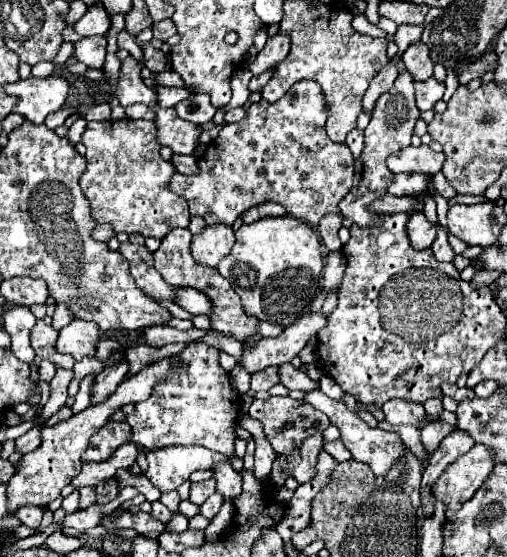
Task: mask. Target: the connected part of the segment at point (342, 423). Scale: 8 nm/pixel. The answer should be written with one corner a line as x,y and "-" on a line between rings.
314,391
314,393
306,393
306,401
328,415
330,423
336,425
342,433
340,433
340,441
344,443
344,447
352,453
352,459
360,461
360,463
366,463
374,475
378,477
384,477
388,471
390,471
390,465
394,463
396,457
402,455
402,439
394,433
388,433
388,431
382,431
382,429
372,429
368,427
358,415
356,411
350,411
342,401
334,401
330,397
326,397
322,391

